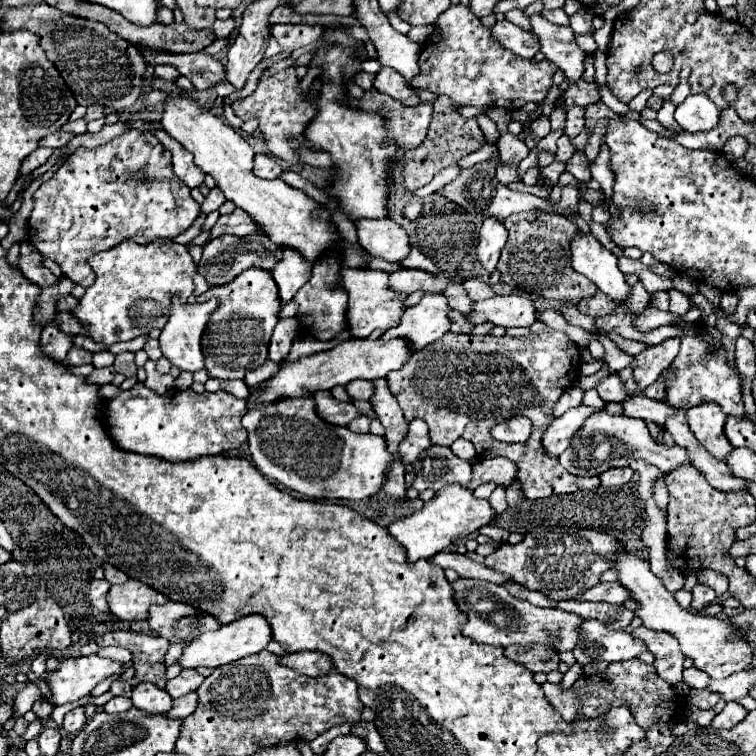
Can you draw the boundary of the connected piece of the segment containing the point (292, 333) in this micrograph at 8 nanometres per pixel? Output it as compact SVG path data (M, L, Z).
M280 318L274 332L272 332L272 340L268 346L268 360L274 362L282 362L290 350L290 344L296 340L300 330L300 324L296 318Z

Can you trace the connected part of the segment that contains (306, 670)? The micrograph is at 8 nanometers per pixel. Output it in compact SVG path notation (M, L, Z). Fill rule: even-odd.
M294 652L294 654L286 654L280 658L282 664L298 670L300 674L306 674L306 676L322 676L322 674L328 674L334 666L332 666L332 660L320 652Z

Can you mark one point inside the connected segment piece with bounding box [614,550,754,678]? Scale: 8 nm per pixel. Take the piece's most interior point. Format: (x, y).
(713, 644)

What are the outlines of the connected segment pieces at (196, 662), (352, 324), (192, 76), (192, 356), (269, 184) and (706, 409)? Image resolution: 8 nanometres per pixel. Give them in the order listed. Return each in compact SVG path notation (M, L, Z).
M248 614L248 616L242 616L230 624L224 624L222 628L218 628L214 632L204 632L198 638L194 638L192 642L188 642L184 648L184 654L180 656L178 662L184 668L196 668L196 666L216 668L216 666L230 664L234 660L240 660L244 656L264 650L270 640L272 640L272 628L268 626L268 620L258 614Z
M342 268L340 276L344 288L348 290L348 328L352 336L366 338L374 330L386 332L396 324L400 324L400 318L408 308L406 306L408 294L390 288L390 272L368 268Z
M144 52L144 56L146 56L146 62L150 62L150 64L176 66L178 72L182 76L186 76L198 90L212 88L214 84L226 80L224 64L202 52L182 54L182 56L166 56L166 54L156 54L156 52L152 52L152 56L148 56L148 52Z
M180 294L172 298L172 306L170 306L170 318L166 322L166 326L162 328L162 334L160 334L160 348L162 348L162 354L174 364L178 366L180 370L188 370L188 372L196 372L196 370L202 370L204 368L204 352L202 352L202 334L204 334L204 328L208 324L208 318L210 314L216 310L218 306L218 300L212 298L208 302L194 302L194 304L188 304L188 302L182 302L180 300Z
M156 74L144 80L152 90L160 90L166 94L164 114L160 120L162 128L194 154L196 164L206 174L214 176L216 186L224 192L228 200L232 200L236 206L244 208L248 214L254 216L254 220L264 228L266 236L274 244L288 244L290 248L300 250L300 254L308 262L316 260L316 256L320 256L320 252L324 252L324 248L332 244L332 232L328 232L328 224L318 224L318 220L312 220L310 216L312 208L316 206L312 198L278 178L262 180L252 174L254 150L234 128L230 128L222 118L218 118L210 110L204 110L190 94L178 88L176 80L158 78Z
M700 404L686 410L688 426L696 440L718 460L726 460L732 452L732 444L724 434L726 414L718 404Z

